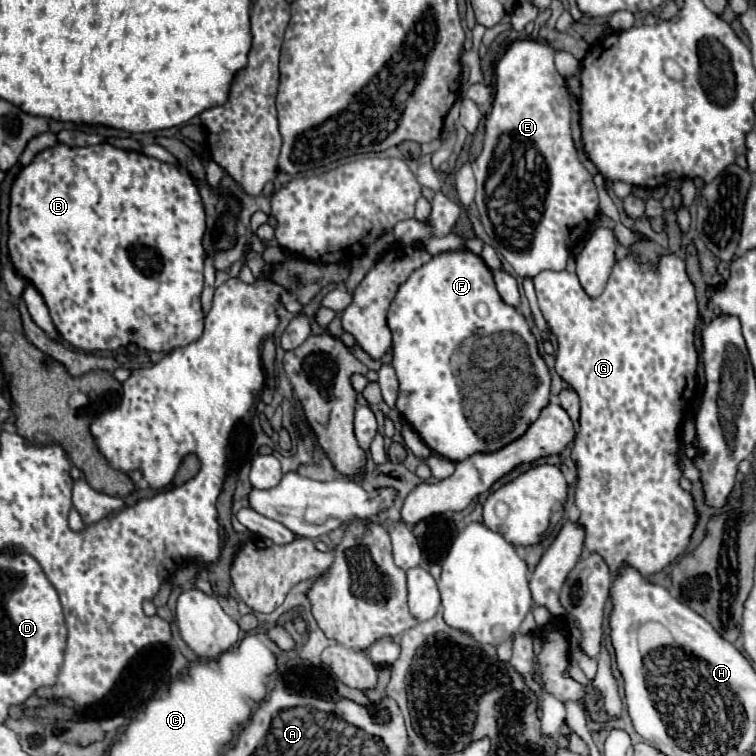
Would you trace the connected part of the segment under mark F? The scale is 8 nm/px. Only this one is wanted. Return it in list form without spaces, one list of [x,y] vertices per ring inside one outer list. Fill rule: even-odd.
[[[468,249],[438,253],[416,269],[400,285],[388,309],[388,327],[392,331],[392,367],[400,381],[396,409],[434,453],[450,461],[462,461],[478,451],[496,451],[508,445],[548,405],[550,373],[538,355],[526,319],[500,299],[492,271],[480,255]],[[482,331],[486,331],[486,339],[480,339]]]

